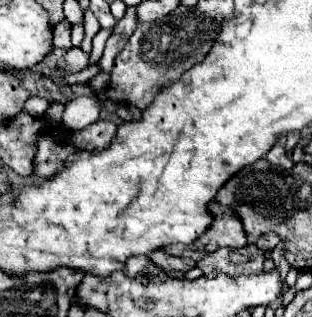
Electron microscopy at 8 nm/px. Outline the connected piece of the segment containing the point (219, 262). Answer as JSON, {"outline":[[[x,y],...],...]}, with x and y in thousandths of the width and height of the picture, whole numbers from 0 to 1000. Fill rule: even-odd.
{"outline":[[[708,782],[708,789],[689,789],[676,801],[663,801],[651,820],[631,826],[631,839],[657,858],[657,864],[728,864],[728,871],[760,871],[766,864],[766,839],[740,833],[734,826],[734,795],[728,782]],[[740,839],[747,839],[747,864],[740,864]]]}

